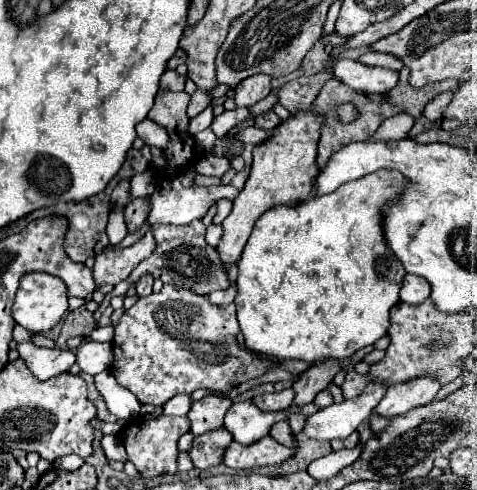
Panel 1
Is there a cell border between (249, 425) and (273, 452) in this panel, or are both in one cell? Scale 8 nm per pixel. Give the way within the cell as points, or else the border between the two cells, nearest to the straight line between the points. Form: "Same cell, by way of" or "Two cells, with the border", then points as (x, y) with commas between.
Two cells, with the border (233, 440), (235, 442), (241, 443), (243, 446), (250, 446), (252, 443), (258, 442), (260, 439), (262, 439), (262, 437), (265, 437), (269, 434)

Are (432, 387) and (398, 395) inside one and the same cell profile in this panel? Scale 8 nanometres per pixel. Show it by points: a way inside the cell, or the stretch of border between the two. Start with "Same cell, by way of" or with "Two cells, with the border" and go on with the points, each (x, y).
Same cell, by way of (415, 393)

